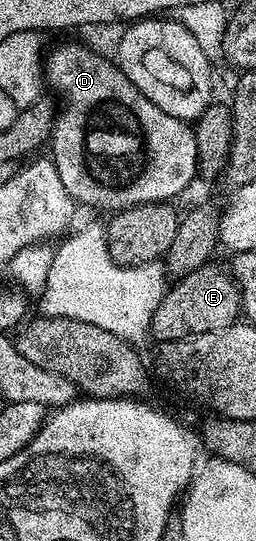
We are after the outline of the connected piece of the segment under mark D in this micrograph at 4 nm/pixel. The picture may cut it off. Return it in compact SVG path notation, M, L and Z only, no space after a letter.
M60 43L56 48L47 52L46 58L42 63L42 79L45 84L48 83L64 98L64 108L59 108L58 114L55 116L50 132L50 152L51 161L57 167L58 175L61 177L62 185L65 186L66 193L75 200L82 208L97 207L100 211L108 211L107 213L115 213L125 211L131 207L137 207L139 203L162 203L165 201L175 200L175 195L180 195L192 183L192 178L197 178L200 162L198 161L198 145L196 144L195 130L185 120L174 117L170 113L166 113L162 109L158 109L158 105L154 105L154 101L150 101L150 97L146 97L146 93L142 93L138 89L138 85L134 85L134 81L130 81L130 77L126 77L126 73L115 62L112 63L104 55L99 55L96 51L91 51L88 47L83 47L80 43Z

